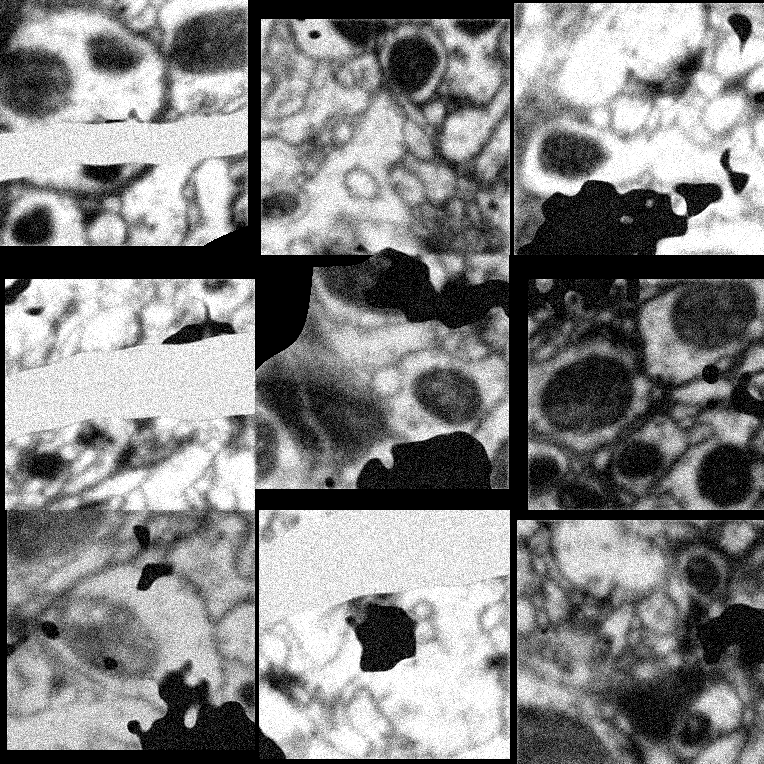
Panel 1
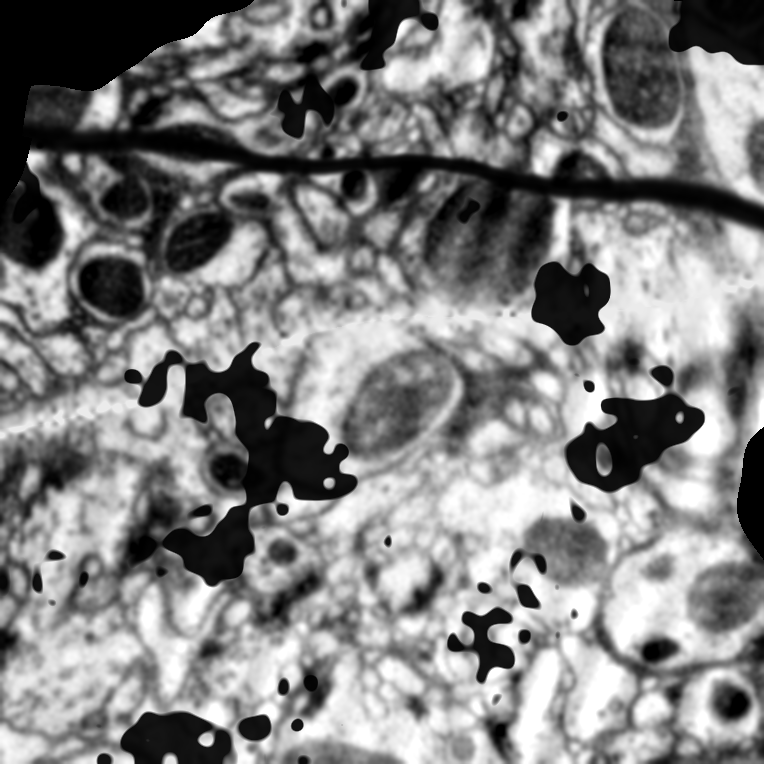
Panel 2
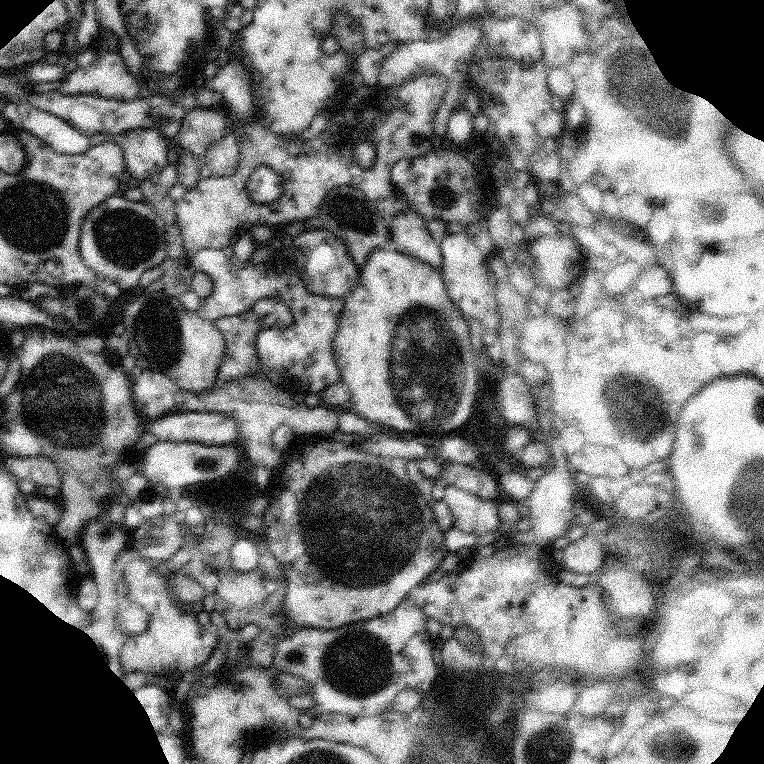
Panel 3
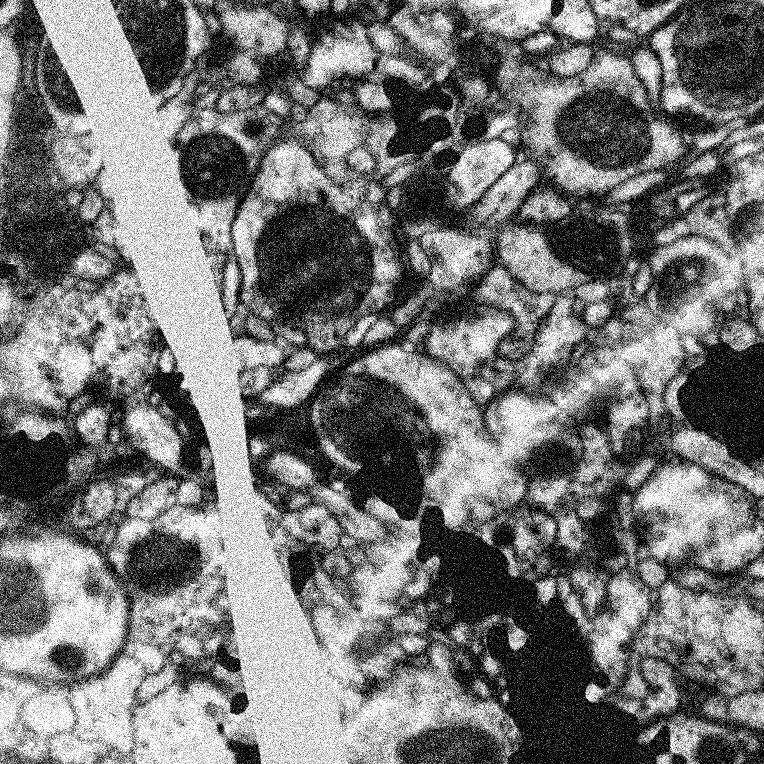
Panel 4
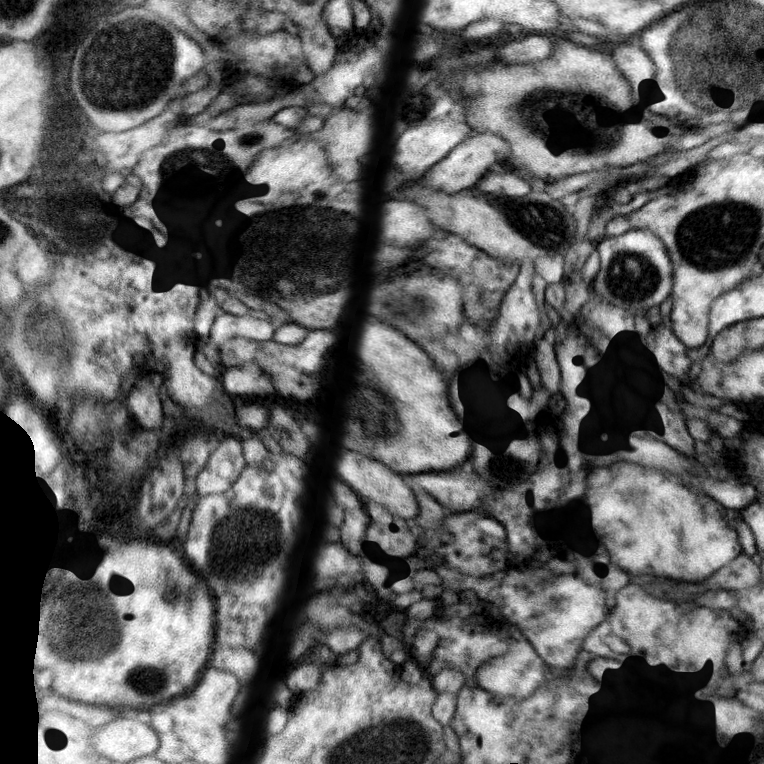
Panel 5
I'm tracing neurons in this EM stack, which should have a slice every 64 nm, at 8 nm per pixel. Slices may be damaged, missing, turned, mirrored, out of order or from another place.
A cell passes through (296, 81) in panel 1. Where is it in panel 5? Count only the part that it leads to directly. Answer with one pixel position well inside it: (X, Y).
(484, 274)

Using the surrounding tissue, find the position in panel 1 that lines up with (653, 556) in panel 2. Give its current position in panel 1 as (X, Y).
(114, 39)

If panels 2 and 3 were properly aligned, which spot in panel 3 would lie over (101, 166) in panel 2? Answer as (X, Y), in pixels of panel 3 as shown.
(48, 305)

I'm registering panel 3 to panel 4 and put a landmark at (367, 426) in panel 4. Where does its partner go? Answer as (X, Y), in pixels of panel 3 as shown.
(431, 371)

